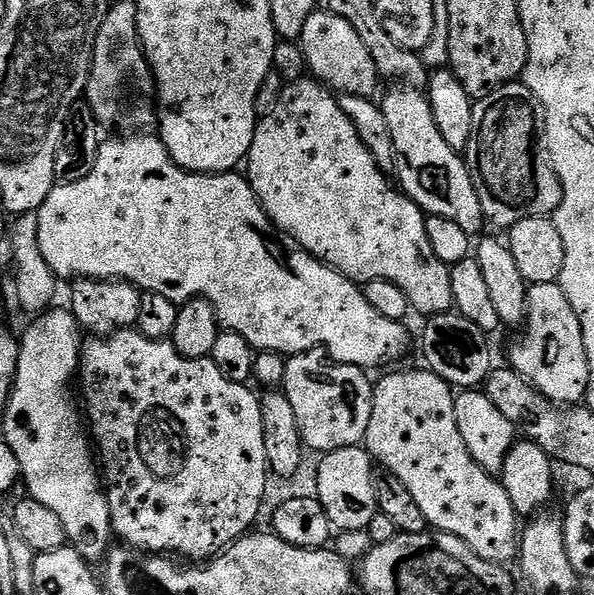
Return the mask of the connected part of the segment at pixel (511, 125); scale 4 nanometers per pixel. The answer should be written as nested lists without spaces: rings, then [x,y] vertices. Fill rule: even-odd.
[[[506,83],[477,100],[472,113],[472,137],[464,152],[483,216],[508,229],[528,217],[550,217],[562,200],[562,186],[540,146],[542,109],[525,83]]]

